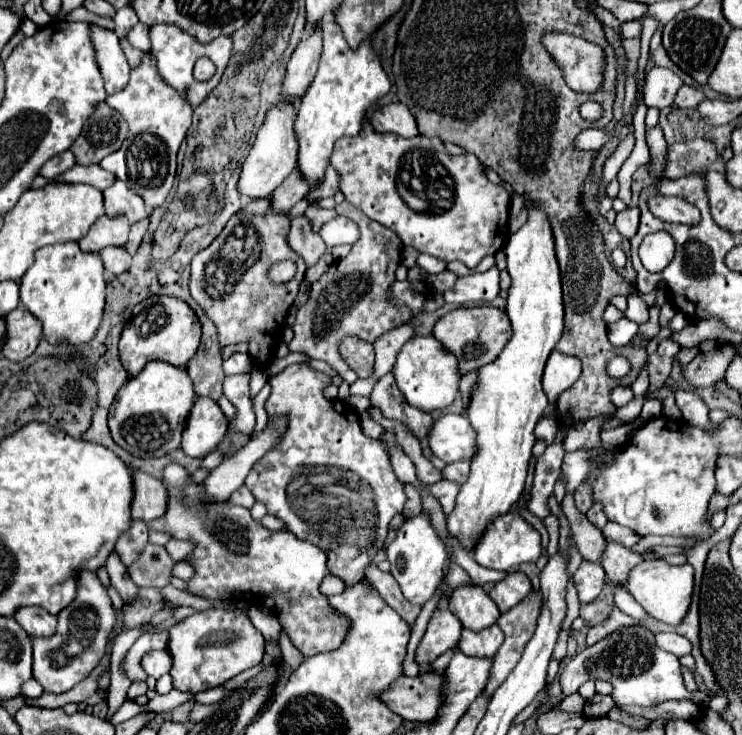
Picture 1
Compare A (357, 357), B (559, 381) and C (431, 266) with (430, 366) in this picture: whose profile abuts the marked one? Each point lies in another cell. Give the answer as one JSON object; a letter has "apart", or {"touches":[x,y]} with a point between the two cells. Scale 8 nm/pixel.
{"A":"apart","B":"apart","C":"apart"}

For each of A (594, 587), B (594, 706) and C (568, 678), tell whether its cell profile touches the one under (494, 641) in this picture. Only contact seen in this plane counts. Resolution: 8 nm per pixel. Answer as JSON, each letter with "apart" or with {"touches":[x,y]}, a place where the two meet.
{"A":"apart","B":"apart","C":"apart"}

